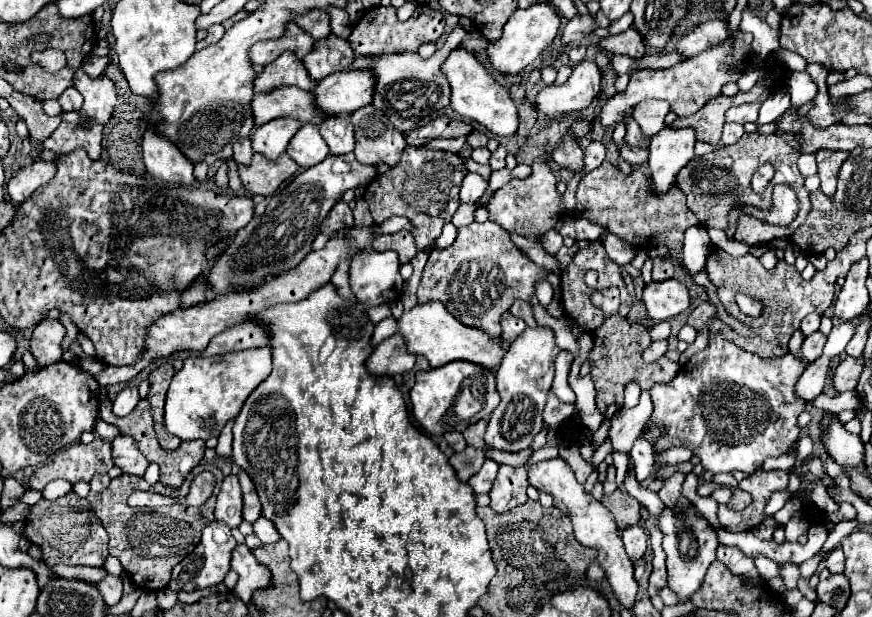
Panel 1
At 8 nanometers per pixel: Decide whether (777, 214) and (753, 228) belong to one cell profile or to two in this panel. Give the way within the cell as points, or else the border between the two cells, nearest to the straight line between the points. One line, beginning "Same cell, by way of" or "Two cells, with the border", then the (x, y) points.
Two cells, with the border (743, 213), (750, 213), (751, 215), (758, 217), (760, 220), (769, 221), (769, 223), (775, 225), (788, 225), (791, 224), (791, 221), (793, 221)

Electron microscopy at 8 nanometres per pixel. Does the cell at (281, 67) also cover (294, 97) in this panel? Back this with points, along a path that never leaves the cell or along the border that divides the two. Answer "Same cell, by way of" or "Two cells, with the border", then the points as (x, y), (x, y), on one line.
Two cells, with the border (253, 93), (269, 92), (272, 88), (293, 85), (298, 86), (298, 88), (301, 88), (302, 90), (311, 91)

